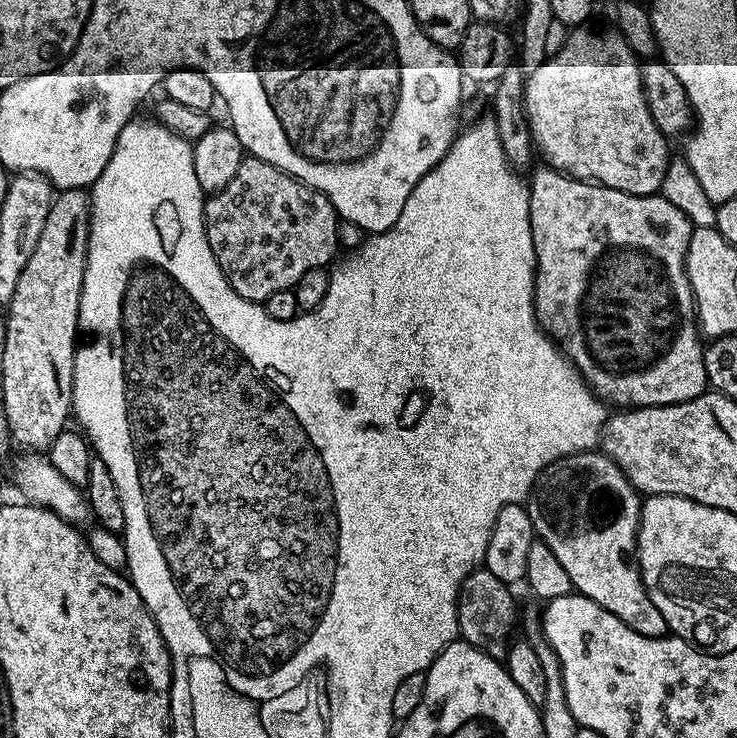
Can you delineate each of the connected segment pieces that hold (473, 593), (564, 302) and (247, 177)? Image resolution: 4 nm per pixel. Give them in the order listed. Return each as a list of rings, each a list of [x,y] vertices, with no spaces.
[[[483,566],[475,568],[462,582],[456,613],[460,627],[459,639],[466,644],[481,648],[487,656],[493,656],[498,661],[503,661],[508,655],[508,645],[513,639],[512,627],[518,624],[518,608],[516,600],[512,597],[513,589],[503,584],[490,570]]]
[[[540,166],[530,180],[528,194],[532,241],[536,251],[536,285],[534,286],[534,310],[540,329],[548,334],[569,362],[580,371],[588,387],[601,400],[612,406],[653,408],[656,404],[681,404],[701,396],[709,387],[704,365],[704,344],[702,333],[694,319],[696,297],[689,294],[688,272],[684,269],[686,254],[690,246],[693,225],[682,210],[671,205],[661,194],[655,196],[627,196],[622,190],[603,188],[586,180],[574,180],[571,176],[557,172],[554,168]]]
[[[245,155],[234,178],[204,201],[204,229],[210,250],[214,250],[214,258],[232,289],[247,300],[266,301],[278,290],[295,289],[306,270],[328,268],[337,259],[338,228],[336,207],[327,196],[257,156]]]

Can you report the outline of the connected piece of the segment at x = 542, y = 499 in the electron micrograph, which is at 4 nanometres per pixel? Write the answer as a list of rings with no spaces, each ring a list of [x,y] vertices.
[[[589,450],[563,456],[543,468],[536,485],[528,493],[526,507],[537,537],[546,546],[550,546],[550,550],[554,550],[554,558],[562,562],[566,574],[570,574],[573,589],[579,595],[610,610],[610,614],[626,622],[630,630],[643,636],[658,638],[669,635],[669,630],[666,618],[662,618],[662,610],[658,610],[658,606],[650,602],[638,571],[636,535],[640,529],[641,503],[641,493],[629,482],[624,471],[609,456],[605,456],[603,451]]]

